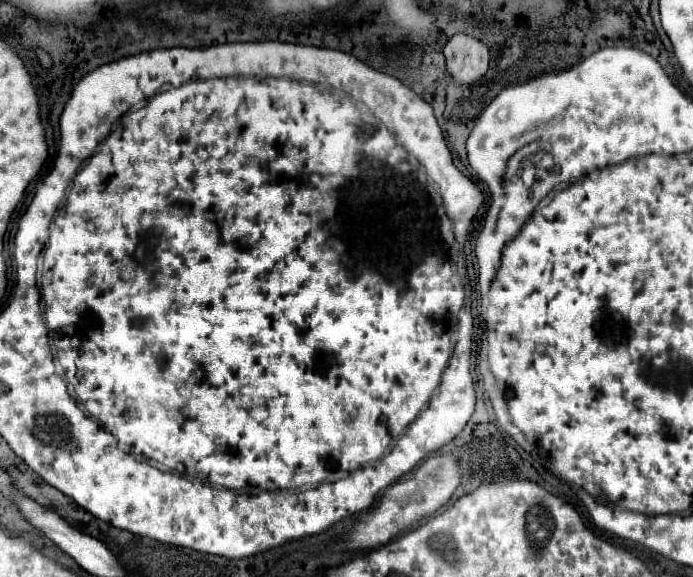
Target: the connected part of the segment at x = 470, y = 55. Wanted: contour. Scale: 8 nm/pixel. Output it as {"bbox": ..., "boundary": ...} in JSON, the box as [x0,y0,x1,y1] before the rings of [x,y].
{"bbox":[444,33,490,85],"boundary":[[[458,33],[454,35],[446,47],[444,47],[444,57],[446,57],[446,69],[448,75],[456,85],[472,85],[480,77],[486,75],[488,63],[490,63],[490,53],[484,43],[478,39]]]}

